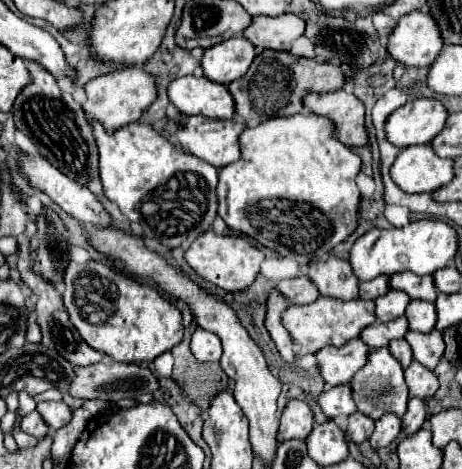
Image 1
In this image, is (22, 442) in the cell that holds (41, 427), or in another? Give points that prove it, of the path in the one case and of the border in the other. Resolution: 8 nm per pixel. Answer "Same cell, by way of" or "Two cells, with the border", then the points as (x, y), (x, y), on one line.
Two cells, with the border (22, 419), (22, 421), (20, 421), (19, 426), (20, 431), (23, 431), (24, 433), (31, 435), (32, 437), (35, 437), (39, 440)

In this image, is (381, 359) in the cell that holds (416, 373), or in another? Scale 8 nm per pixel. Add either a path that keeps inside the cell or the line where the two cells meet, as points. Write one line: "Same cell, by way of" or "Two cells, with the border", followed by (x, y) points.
Two cells, with the border (404, 370), (405, 380), (409, 389), (410, 397)

